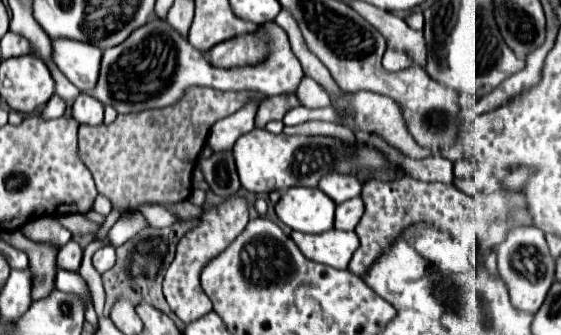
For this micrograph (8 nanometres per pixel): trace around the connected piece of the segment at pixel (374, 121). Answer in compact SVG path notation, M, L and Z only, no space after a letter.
M358 91L358 93L340 93L338 97L334 97L330 101L328 107L324 109L308 109L308 107L294 107L290 109L286 115L284 115L284 125L296 125L296 123L304 123L304 121L310 121L310 119L324 119L324 121L338 121L350 129L354 127L360 127L364 131L370 131L370 133L378 133L382 135L390 145L398 147L400 151L404 151L406 155L410 157L428 157L430 151L422 149L416 145L416 141L410 137L404 121L402 121L402 113L398 111L400 107L390 99L390 97L384 97L384 95L378 95L378 93L370 93L370 91Z

